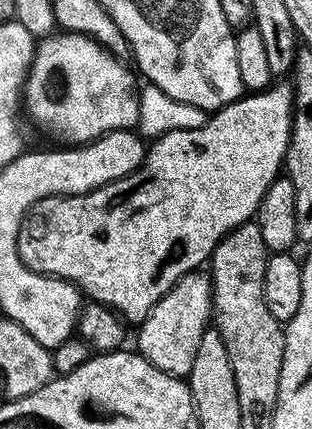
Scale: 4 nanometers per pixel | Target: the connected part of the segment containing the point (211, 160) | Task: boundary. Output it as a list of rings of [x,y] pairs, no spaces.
[[[280,80],[274,88],[259,92],[245,93],[237,102],[223,106],[215,111],[201,126],[193,130],[171,130],[158,138],[151,139],[150,145],[144,151],[142,164],[134,172],[124,178],[114,180],[102,188],[92,190],[88,194],[63,194],[50,196],[34,203],[28,209],[22,224],[18,228],[18,256],[34,272],[46,274],[49,278],[61,278],[73,282],[85,299],[106,304],[111,310],[116,310],[129,324],[139,324],[150,316],[154,304],[174,288],[174,284],[183,274],[201,269],[211,259],[214,248],[234,228],[244,222],[251,222],[256,217],[256,209],[262,204],[262,196],[266,196],[266,188],[274,179],[281,177],[282,167],[288,156],[288,146],[292,142],[292,112],[294,109],[294,87],[291,81]]]

